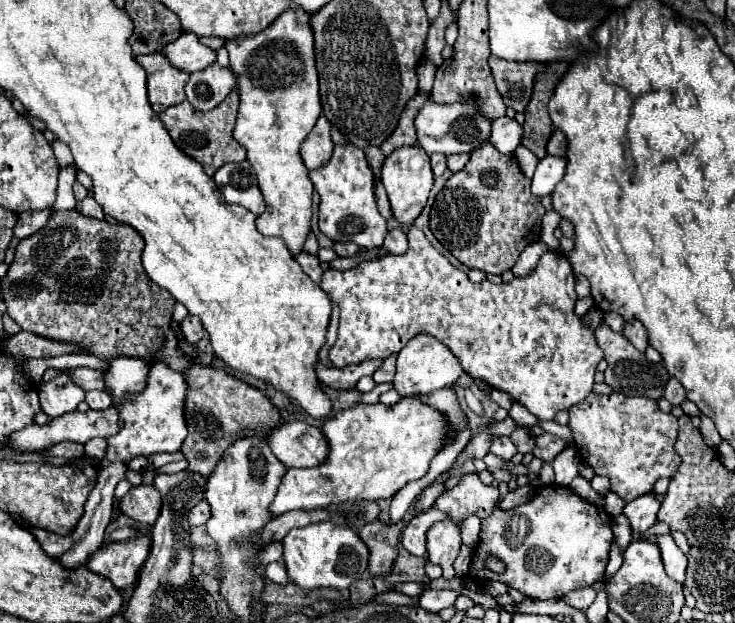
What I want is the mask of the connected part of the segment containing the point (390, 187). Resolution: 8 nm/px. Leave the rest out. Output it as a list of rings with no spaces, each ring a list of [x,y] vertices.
[[[416,144],[396,148],[382,164],[382,184],[386,186],[394,218],[402,224],[412,224],[414,218],[422,212],[428,200],[432,182],[434,182],[434,174],[430,168],[430,156],[424,150],[416,148]]]

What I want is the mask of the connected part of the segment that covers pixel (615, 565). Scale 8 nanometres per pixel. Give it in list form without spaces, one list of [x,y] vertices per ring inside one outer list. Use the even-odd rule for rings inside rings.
[[[612,544],[612,550],[610,550],[610,562],[608,562],[608,568],[606,568],[606,580],[620,568],[622,564],[622,550],[616,548],[616,544]]]

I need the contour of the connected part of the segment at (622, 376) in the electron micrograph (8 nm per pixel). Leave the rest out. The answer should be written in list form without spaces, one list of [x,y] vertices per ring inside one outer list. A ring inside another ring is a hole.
[[[604,322],[594,330],[594,334],[596,334],[596,342],[604,350],[604,360],[608,362],[608,368],[604,372],[604,382],[614,392],[622,392],[622,394],[630,394],[630,396],[640,394],[640,396],[646,396],[646,398],[652,398],[652,400],[662,398],[664,382],[670,378],[670,374],[664,370],[662,364],[648,362],[644,352],[638,352],[622,334],[612,332]]]

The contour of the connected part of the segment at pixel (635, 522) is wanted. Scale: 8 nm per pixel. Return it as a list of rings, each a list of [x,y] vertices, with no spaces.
[[[646,494],[628,502],[624,506],[624,516],[630,520],[632,534],[634,536],[644,534],[656,522],[658,510],[660,510],[660,502],[654,498],[654,494]]]

